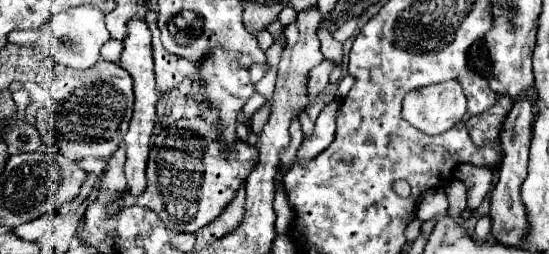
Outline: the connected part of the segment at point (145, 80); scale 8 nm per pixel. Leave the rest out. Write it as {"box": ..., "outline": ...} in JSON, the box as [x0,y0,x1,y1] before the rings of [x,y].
{"box":[120,17,156,197],"outline":[[[134,17],[128,23],[128,37],[124,39],[124,53],[120,65],[134,79],[134,117],[130,121],[130,129],[124,137],[126,143],[126,181],[132,197],[140,197],[146,189],[146,163],[150,151],[150,137],[154,131],[154,111],[156,111],[156,87],[154,87],[154,59],[150,47],[150,29],[142,17]]]}

